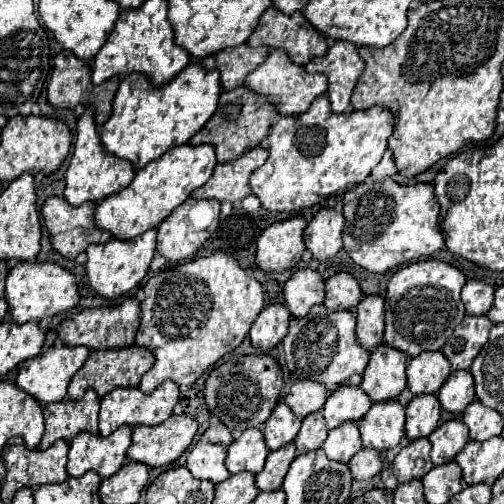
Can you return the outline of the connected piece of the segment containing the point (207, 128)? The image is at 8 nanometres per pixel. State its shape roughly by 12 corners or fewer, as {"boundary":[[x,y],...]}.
{"boundary":[[247,88],[223,92],[189,140],[233,162],[269,134],[275,106]]}

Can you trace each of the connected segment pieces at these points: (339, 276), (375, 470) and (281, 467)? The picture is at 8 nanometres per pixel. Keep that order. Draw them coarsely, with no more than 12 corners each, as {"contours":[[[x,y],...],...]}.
{"contours":[[[337,272],[325,282],[325,308],[351,310],[363,292]],[[361,448],[349,462],[353,480],[367,482],[383,468],[379,452]],[[293,442],[269,452],[255,476],[263,492],[279,490],[293,462]]]}

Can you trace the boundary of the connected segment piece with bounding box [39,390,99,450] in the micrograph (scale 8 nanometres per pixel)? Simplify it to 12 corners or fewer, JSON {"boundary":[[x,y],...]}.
{"boundary":[[99,398],[47,404],[39,448],[97,434]]}

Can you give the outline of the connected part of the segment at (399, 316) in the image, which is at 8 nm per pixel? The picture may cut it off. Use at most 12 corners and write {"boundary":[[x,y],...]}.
{"boundary":[[423,260],[385,294],[385,344],[439,350],[465,316],[467,278]]}

